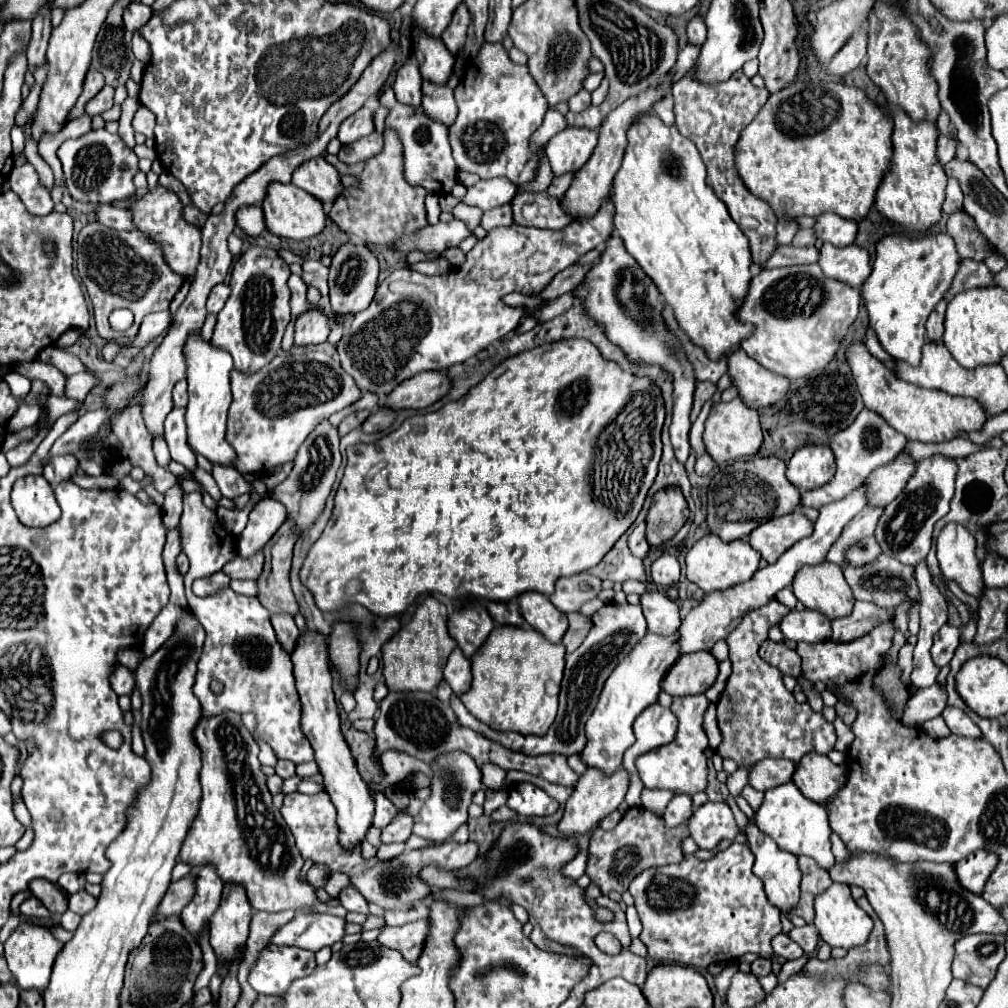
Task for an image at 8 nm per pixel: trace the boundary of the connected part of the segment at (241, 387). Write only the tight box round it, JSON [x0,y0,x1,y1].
[225,351,361,475]

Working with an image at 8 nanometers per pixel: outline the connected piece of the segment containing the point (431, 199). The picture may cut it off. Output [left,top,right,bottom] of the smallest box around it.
[425,191,441,225]

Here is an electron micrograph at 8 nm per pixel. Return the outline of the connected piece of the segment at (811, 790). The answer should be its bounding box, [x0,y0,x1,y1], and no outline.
[793,753,847,803]

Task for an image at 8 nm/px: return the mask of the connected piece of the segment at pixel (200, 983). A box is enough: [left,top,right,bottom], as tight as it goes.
[195,925,217,991]

